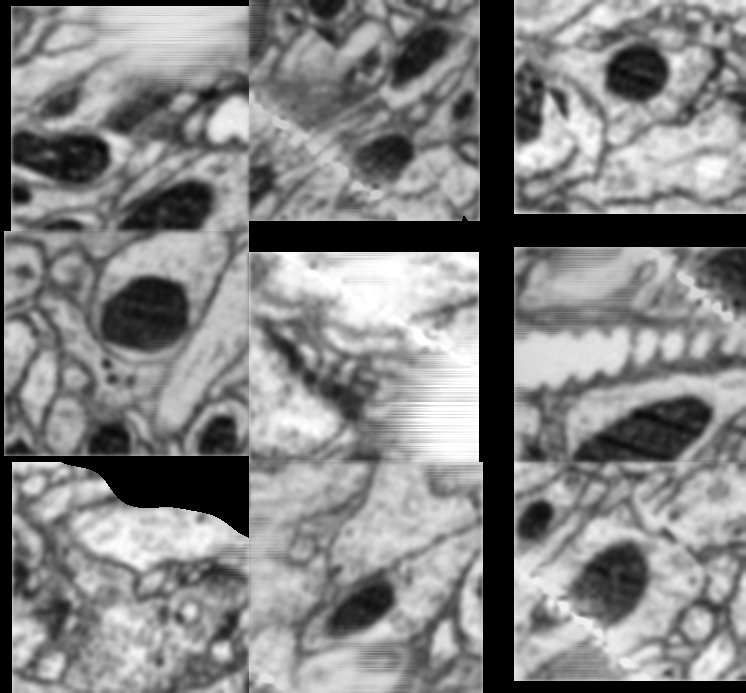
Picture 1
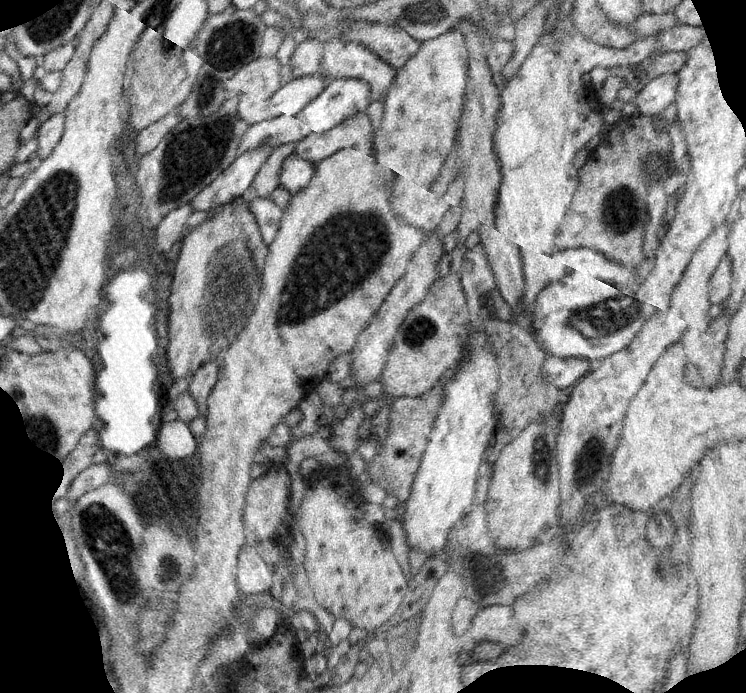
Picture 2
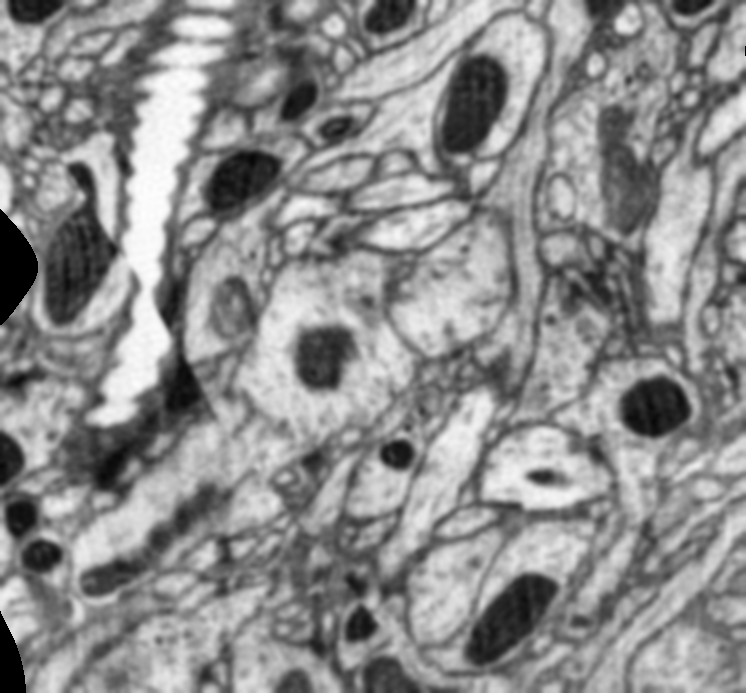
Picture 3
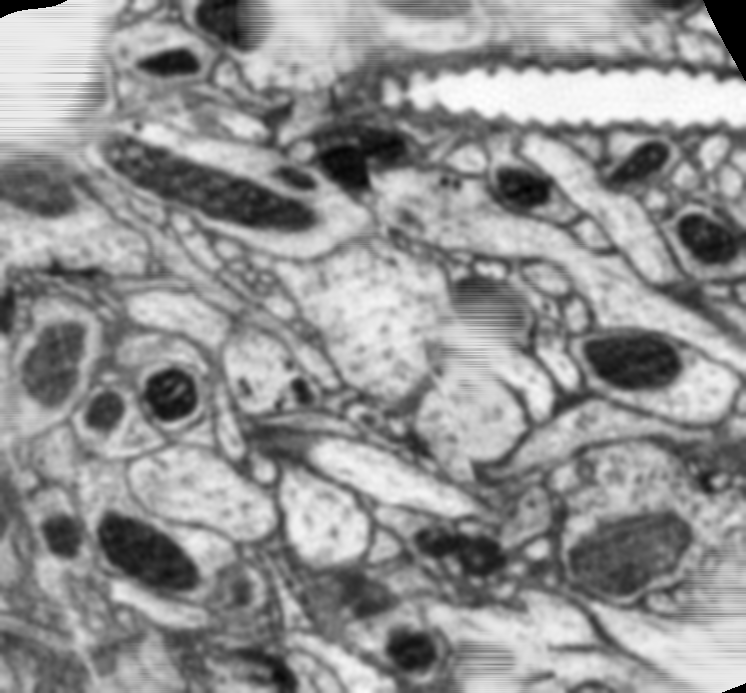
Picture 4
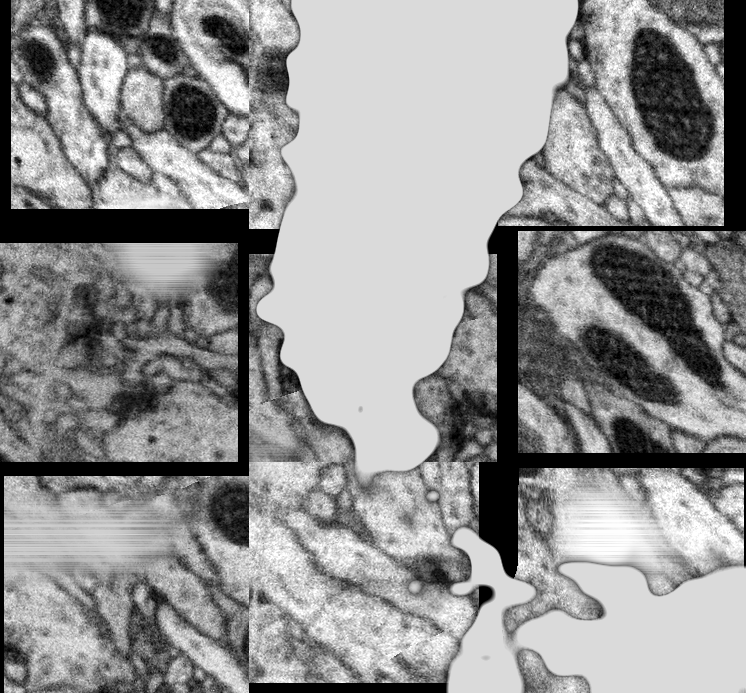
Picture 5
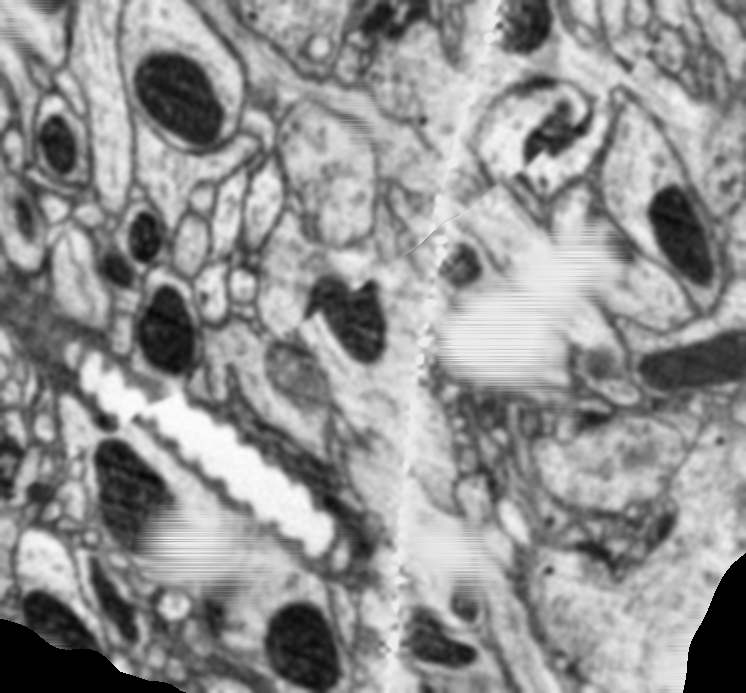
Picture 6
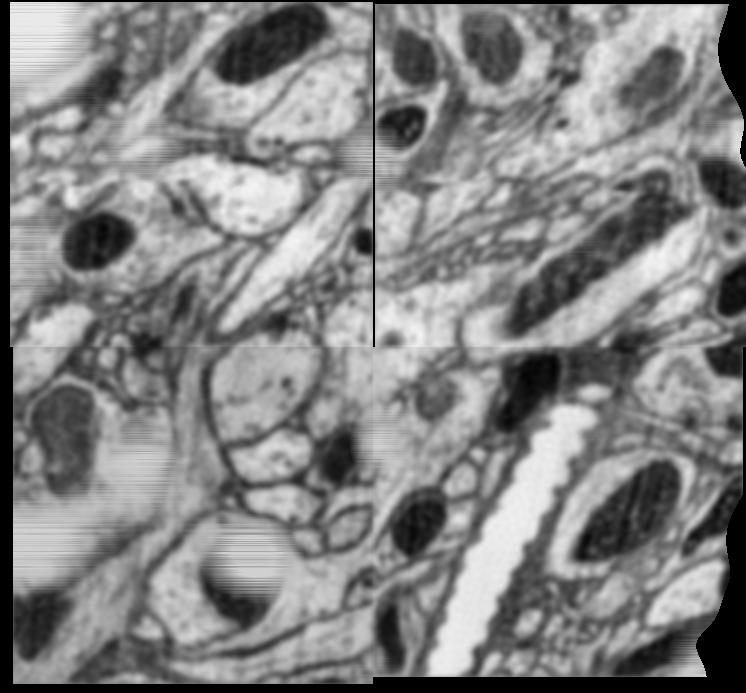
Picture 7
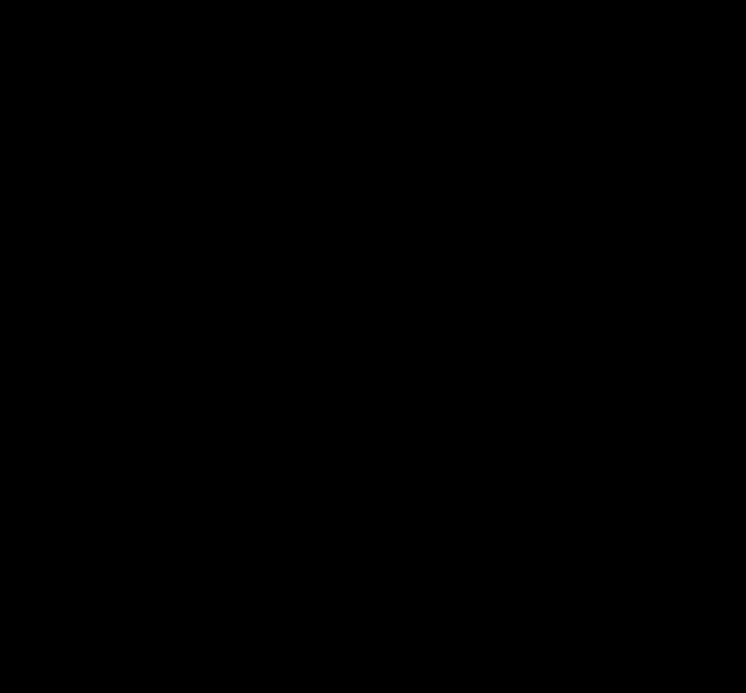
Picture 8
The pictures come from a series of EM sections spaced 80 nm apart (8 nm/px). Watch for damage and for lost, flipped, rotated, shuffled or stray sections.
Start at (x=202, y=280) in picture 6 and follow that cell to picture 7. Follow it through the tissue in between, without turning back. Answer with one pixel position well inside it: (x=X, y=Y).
(x=353, y=497)

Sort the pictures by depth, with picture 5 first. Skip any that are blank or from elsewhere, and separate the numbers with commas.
5, 2, 1, 6, 3, 7, 4

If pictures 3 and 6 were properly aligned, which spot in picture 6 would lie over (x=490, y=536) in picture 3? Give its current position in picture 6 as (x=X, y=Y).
(x=594, y=219)

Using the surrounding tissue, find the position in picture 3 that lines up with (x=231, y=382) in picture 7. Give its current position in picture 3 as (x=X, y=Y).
(x=488, y=280)

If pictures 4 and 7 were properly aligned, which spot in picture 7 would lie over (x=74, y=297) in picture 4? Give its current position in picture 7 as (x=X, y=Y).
(x=534, y=82)

